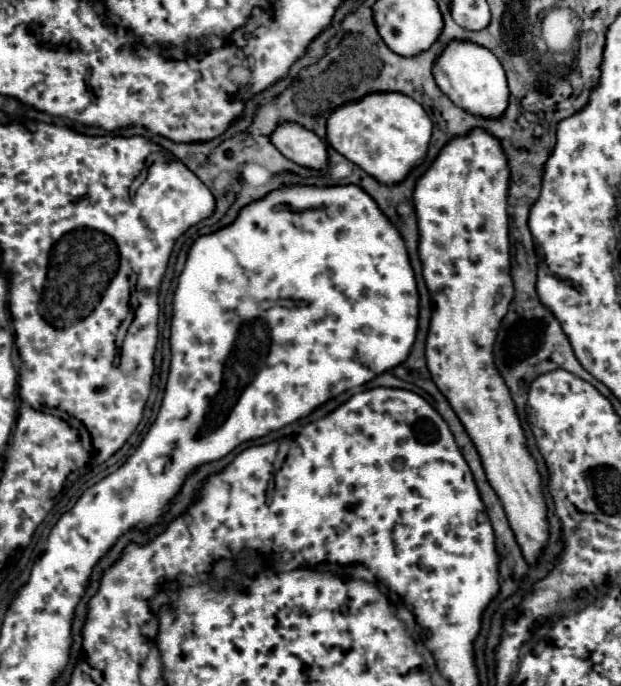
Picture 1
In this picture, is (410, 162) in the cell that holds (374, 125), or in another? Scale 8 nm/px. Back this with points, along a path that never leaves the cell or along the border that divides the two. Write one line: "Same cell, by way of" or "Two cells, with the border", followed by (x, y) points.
Same cell, by way of (409, 158)

